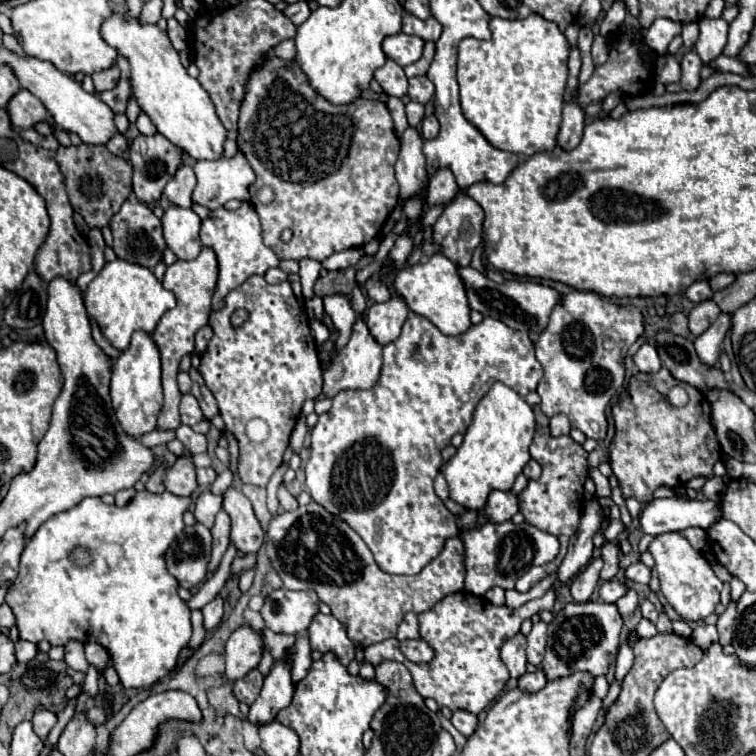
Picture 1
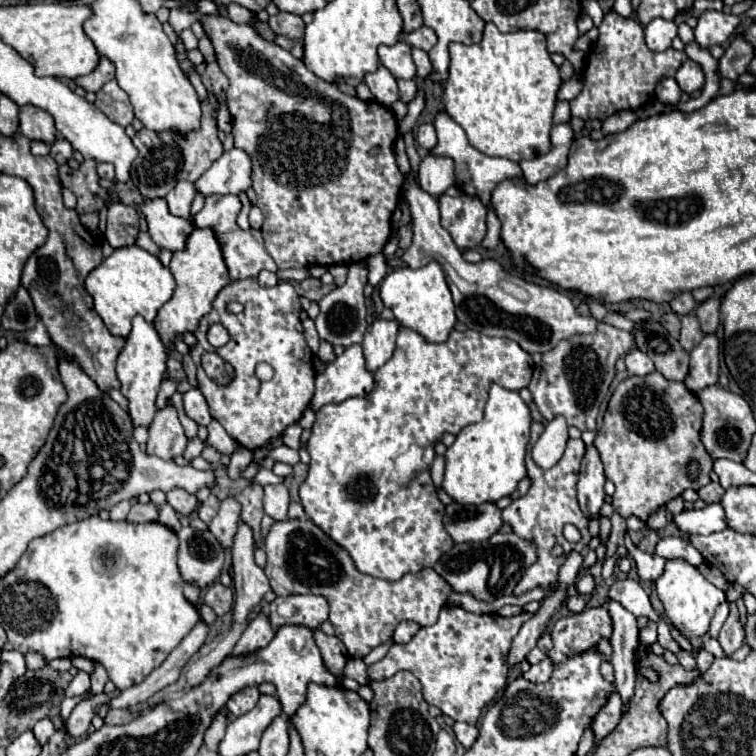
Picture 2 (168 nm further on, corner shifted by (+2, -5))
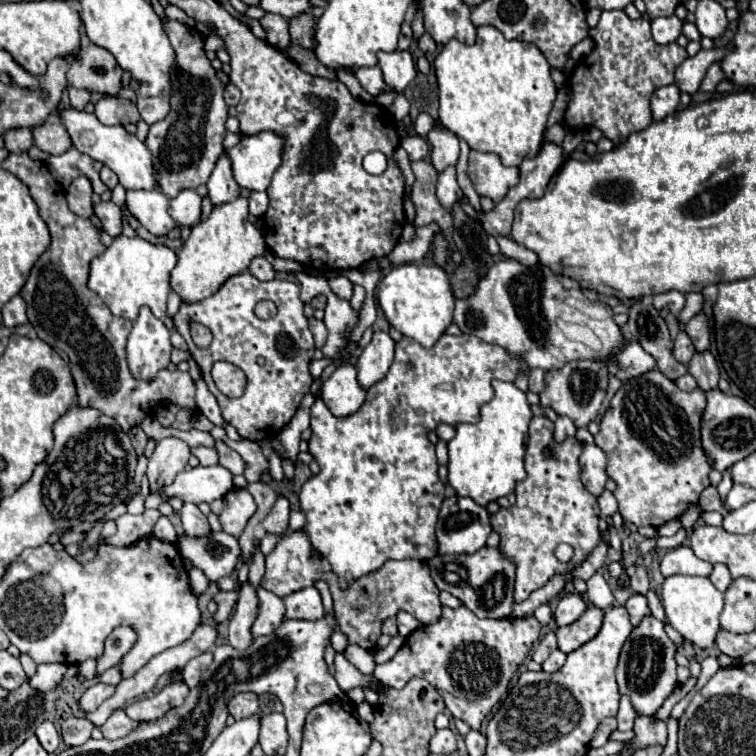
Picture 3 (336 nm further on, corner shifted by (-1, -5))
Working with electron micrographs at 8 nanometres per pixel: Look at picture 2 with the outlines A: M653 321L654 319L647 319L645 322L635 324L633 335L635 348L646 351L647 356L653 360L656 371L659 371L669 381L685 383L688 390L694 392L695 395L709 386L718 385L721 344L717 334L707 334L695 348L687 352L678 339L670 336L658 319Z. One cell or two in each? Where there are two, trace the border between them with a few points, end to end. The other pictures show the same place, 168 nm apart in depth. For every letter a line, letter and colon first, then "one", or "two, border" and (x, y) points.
A: two, border (690, 352), (688, 374), (684, 378), (684, 382)

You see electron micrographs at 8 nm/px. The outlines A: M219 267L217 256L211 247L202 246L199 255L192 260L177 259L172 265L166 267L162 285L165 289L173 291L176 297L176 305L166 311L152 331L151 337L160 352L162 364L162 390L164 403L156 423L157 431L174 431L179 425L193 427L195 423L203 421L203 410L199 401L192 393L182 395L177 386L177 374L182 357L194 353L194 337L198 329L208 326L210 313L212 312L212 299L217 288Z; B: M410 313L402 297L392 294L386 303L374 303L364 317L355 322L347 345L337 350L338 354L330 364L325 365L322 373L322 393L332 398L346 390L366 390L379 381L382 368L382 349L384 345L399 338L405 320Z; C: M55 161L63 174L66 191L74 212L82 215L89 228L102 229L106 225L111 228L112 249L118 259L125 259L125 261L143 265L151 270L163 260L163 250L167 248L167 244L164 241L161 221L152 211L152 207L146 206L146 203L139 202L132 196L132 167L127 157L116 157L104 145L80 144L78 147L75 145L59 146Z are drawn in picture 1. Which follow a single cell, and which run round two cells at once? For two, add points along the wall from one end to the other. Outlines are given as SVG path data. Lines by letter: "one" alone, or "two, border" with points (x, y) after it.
A: two, border (182, 395), (179, 402), (179, 418), (182, 423)
B: two, border (363, 317), (363, 322), (368, 332), (382, 346)
C: two, border (132, 196), (128, 197), (120, 205), (108, 222), (108, 225)

